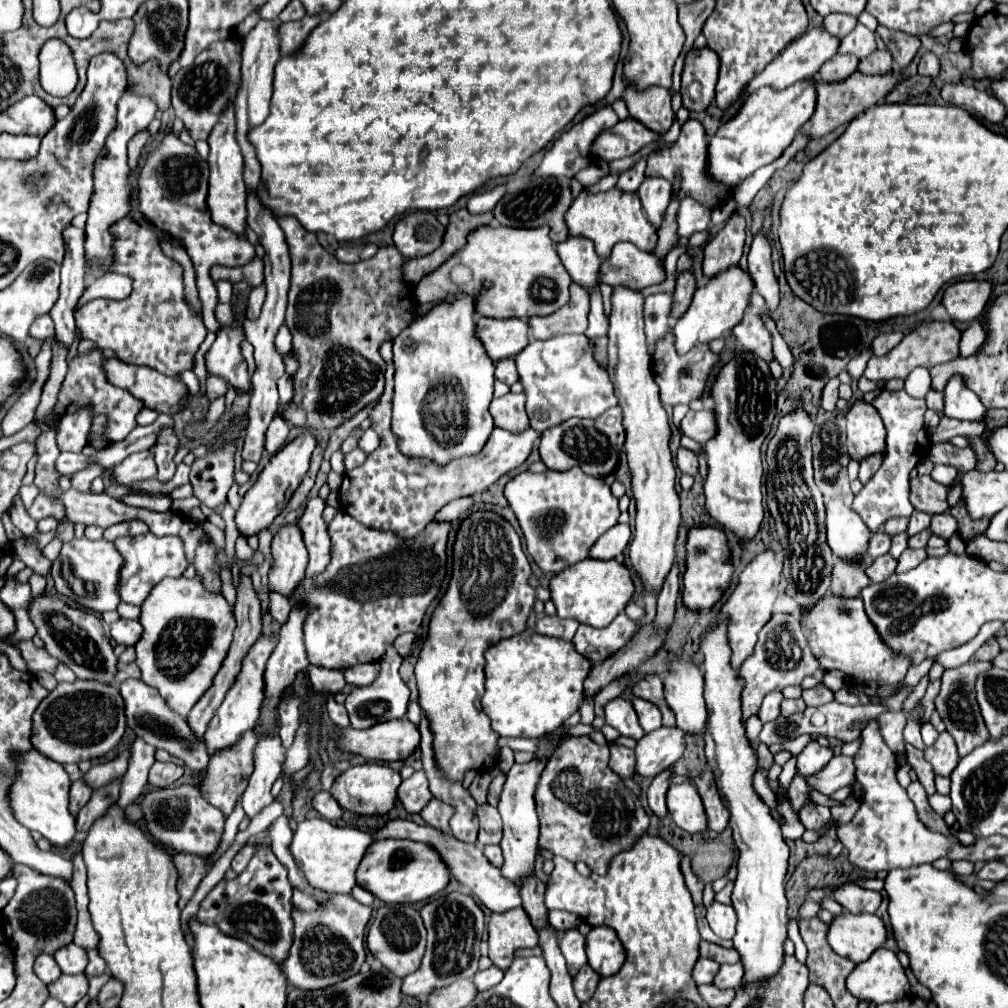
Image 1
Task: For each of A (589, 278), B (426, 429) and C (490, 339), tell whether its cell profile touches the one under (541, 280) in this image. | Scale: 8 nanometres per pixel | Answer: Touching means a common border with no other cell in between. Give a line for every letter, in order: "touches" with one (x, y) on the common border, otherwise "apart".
A: touches (562, 263)
B: touches (459, 295)
C: touches (503, 317)

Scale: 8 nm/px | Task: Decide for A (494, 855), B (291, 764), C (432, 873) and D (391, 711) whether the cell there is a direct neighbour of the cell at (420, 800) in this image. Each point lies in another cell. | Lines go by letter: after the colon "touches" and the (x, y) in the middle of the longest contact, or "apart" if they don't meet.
A: apart
B: apart
C: apart
D: apart

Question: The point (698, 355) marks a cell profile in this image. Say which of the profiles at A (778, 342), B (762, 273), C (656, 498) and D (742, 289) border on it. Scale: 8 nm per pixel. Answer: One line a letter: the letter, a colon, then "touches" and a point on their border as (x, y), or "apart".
A: apart
B: apart
C: touches (656, 385)
D: touches (688, 350)

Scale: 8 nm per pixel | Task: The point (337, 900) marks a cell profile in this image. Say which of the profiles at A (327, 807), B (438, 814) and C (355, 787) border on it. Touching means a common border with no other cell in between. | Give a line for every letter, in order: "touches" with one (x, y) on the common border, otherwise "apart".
A: apart
B: apart
C: apart

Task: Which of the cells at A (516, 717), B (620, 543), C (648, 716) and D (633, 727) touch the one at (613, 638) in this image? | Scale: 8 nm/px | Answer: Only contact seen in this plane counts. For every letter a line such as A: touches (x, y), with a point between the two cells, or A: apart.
A: touches (581, 653)
B: apart
C: apart
D: apart

